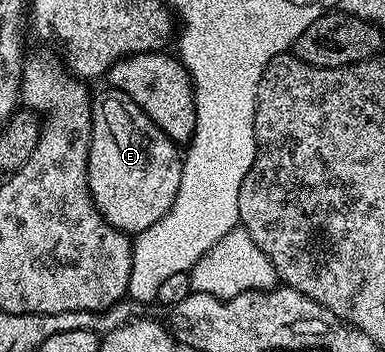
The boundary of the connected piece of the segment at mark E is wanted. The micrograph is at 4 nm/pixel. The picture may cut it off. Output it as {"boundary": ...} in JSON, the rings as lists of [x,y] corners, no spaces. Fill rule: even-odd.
{"boundary":[[[105,88],[101,95],[93,98],[93,127],[89,145],[89,191],[105,222],[116,230],[130,236],[142,234],[151,224],[159,221],[171,208],[175,192],[179,192],[182,155],[178,143],[172,142],[160,128],[151,121],[121,90]]]}

